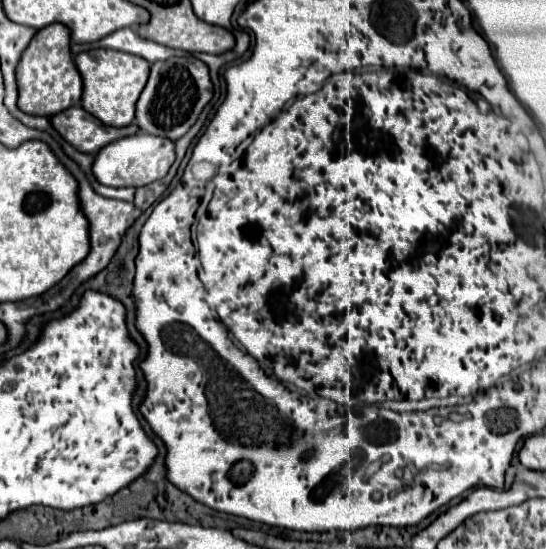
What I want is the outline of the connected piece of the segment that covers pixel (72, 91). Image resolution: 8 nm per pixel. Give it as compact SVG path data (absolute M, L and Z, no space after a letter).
M51 23L35 33L27 49L23 51L19 65L17 65L17 89L19 99L17 107L23 113L29 115L45 115L53 117L53 113L59 113L61 109L69 109L73 105L79 105L81 101L81 75L73 63L71 51L69 51L69 29L61 23Z

